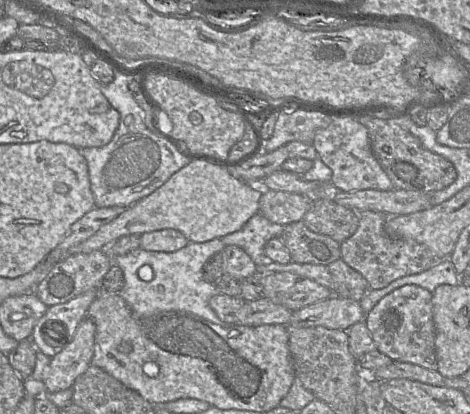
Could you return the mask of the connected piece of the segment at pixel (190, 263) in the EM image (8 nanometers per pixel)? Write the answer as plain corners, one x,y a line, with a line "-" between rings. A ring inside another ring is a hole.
214,238
203,243
189,241
185,247
174,252
147,251
139,248
124,255
114,256
113,263
123,272
123,287
119,294
138,318
149,317
165,310
180,310
225,327
229,324
224,323
209,305
210,298
219,293
218,289
203,276
203,266
207,259
223,251
224,247
222,238
-
145,264
153,269
153,278
149,281
142,280
138,275
139,269

